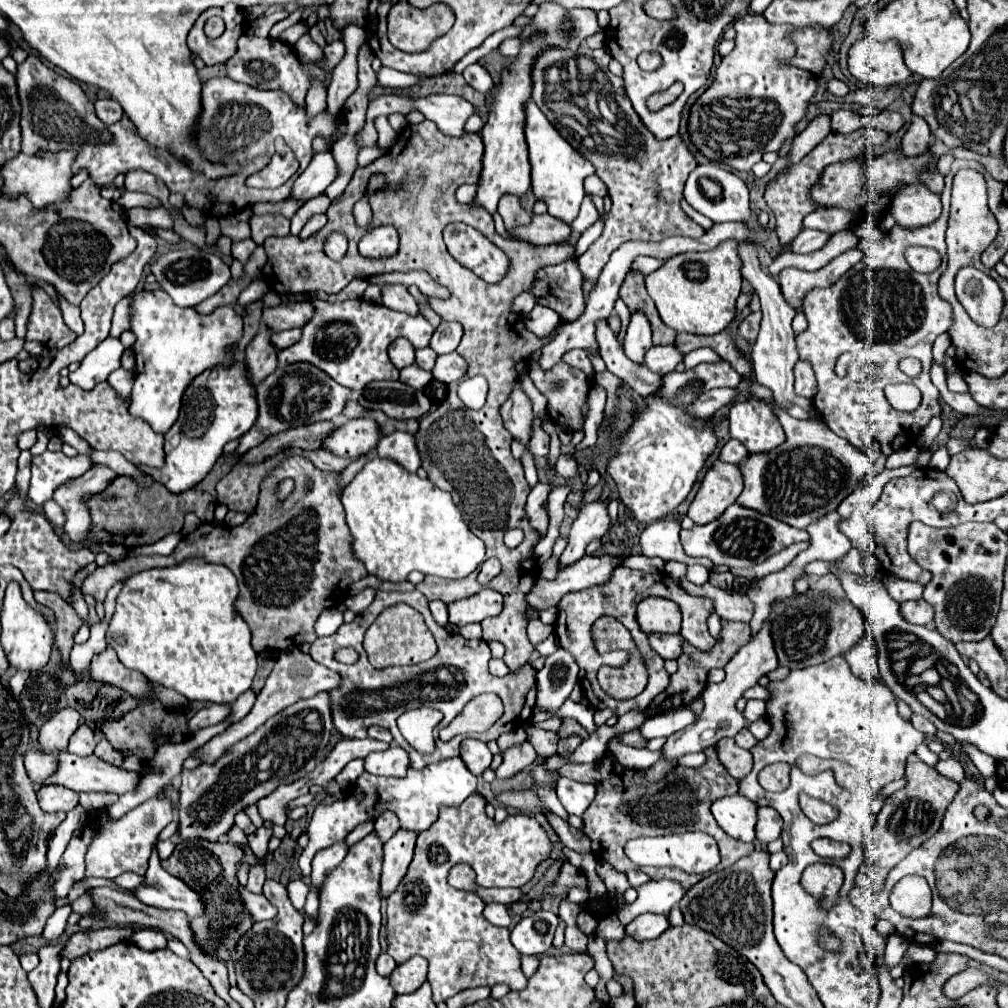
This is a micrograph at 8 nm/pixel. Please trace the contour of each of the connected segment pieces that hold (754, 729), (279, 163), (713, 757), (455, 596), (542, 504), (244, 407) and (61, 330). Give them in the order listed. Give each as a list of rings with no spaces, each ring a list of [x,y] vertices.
[[[760,718],[760,720],[752,722],[752,724],[748,724],[746,728],[752,732],[752,736],[754,736],[756,740],[762,740],[762,738],[764,738],[764,736],[768,736],[768,732],[770,732],[770,726],[766,724],[766,720],[764,720],[764,718]]]
[[[278,150],[278,152],[286,152],[286,158],[272,158],[270,164],[252,174],[246,184],[252,188],[280,188],[292,174],[296,174],[298,170],[298,160],[294,156],[292,150]]]
[[[716,746],[704,748],[704,754],[706,762],[702,766],[678,766],[658,782],[648,782],[644,776],[644,768],[620,766],[610,750],[594,764],[566,764],[560,770],[560,776],[596,786],[596,798],[582,814],[582,834],[586,834],[592,844],[598,844],[598,858],[602,862],[610,862],[618,872],[632,870],[633,863],[624,854],[624,844],[628,840],[638,836],[664,836],[690,830],[702,830],[716,840],[720,850],[720,864],[716,866],[716,870],[728,868],[732,862],[740,860],[742,856],[748,856],[754,850],[754,844],[732,840],[718,828],[710,806],[718,798],[736,794],[738,780],[734,780],[724,768],[724,764],[718,760]]]
[[[478,570],[472,572],[464,580],[443,580],[436,576],[426,576],[424,582],[416,584],[416,590],[420,590],[428,600],[442,600],[446,604],[456,602],[456,600],[468,598],[484,588],[476,579],[478,572]]]
[[[538,482],[530,496],[528,496],[528,504],[526,504],[526,512],[532,520],[532,526],[542,534],[546,536],[546,530],[548,530],[548,510],[546,510],[546,500],[548,500],[548,494],[552,492],[552,484],[548,482]]]
[[[234,362],[230,368],[214,368],[202,372],[186,390],[180,416],[174,426],[164,434],[164,468],[148,468],[138,466],[146,474],[150,474],[156,482],[164,484],[172,494],[186,492],[202,482],[216,460],[222,456],[222,448],[246,434],[256,422],[258,408],[254,398],[254,386],[248,380],[248,372],[244,362]]]
[[[36,288],[32,297],[32,316],[25,340],[40,342],[48,348],[64,348],[74,342],[76,334],[64,324],[58,304],[42,288]]]

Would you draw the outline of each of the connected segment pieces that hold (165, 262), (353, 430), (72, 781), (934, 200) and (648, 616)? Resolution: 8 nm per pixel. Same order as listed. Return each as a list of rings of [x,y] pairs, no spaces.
[[[196,246],[180,248],[174,252],[168,252],[152,262],[152,274],[156,276],[160,288],[168,292],[168,296],[180,306],[180,308],[194,308],[208,296],[216,294],[224,284],[230,280],[230,268],[208,250],[198,250]]]
[[[358,418],[358,420],[348,420],[344,426],[336,428],[332,436],[324,440],[324,448],[328,448],[336,456],[356,460],[376,450],[380,438],[382,438],[380,426],[374,420]]]
[[[66,750],[58,752],[58,768],[52,776],[48,776],[42,786],[46,784],[60,784],[60,786],[66,786],[74,792],[114,792],[114,794],[124,794],[124,792],[130,792],[136,788],[136,784],[140,782],[138,774],[136,772],[126,772],[126,770],[120,770],[96,756],[76,756],[76,754],[70,754]]]
[[[910,184],[900,188],[894,196],[892,214],[900,226],[916,228],[932,224],[940,216],[940,194],[930,192],[924,184]]]
[[[650,596],[638,604],[636,612],[638,626],[644,634],[678,634],[680,632],[680,608],[672,604],[672,600]]]

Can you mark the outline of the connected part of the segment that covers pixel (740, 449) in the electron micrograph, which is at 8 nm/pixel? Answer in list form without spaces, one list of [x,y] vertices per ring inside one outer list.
[[[730,438],[730,440],[722,446],[718,460],[736,464],[736,462],[740,462],[744,456],[748,456],[748,450],[742,446],[742,442],[736,440],[736,438]]]

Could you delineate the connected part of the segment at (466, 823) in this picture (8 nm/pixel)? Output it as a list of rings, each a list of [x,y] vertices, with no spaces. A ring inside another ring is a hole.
[[[480,794],[468,796],[456,808],[442,806],[436,824],[420,832],[414,860],[404,880],[388,896],[388,954],[398,964],[416,954],[428,960],[427,980],[434,1002],[444,1002],[476,986],[508,984],[512,990],[524,988],[528,978],[520,970],[520,952],[512,946],[510,932],[492,926],[482,916],[486,904],[476,892],[454,890],[446,878],[452,866],[464,862],[472,866],[476,884],[482,888],[524,886],[534,876],[538,864],[548,860],[550,852],[548,832],[534,816],[518,812],[496,824],[484,814],[484,798]]]

